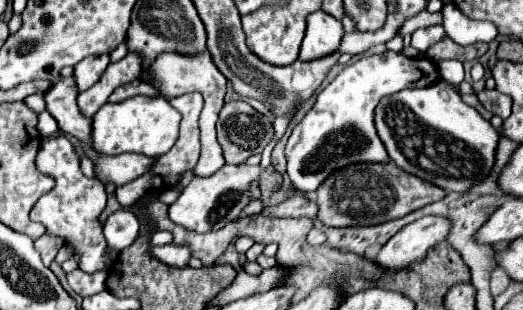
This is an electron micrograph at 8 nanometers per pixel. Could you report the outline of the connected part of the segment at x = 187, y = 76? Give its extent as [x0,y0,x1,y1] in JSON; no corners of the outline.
[151,51,227,177]

